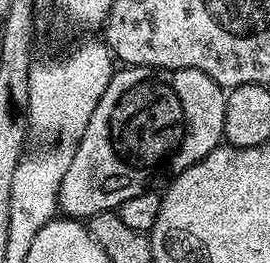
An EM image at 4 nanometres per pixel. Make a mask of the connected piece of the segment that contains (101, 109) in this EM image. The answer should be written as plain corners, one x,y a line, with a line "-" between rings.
152,66
119,69
112,73
105,96
101,96
97,108
93,108
89,128
85,128
85,136
81,136
77,144
73,164
69,164
69,172
65,172
65,180
61,180
59,185
58,209
66,217
86,220
106,210
118,211
122,202
148,189
150,182
147,181
154,176
158,166
168,166
171,172
184,170
209,156
209,152
224,141
227,95
224,87
205,76
205,72
158,70

